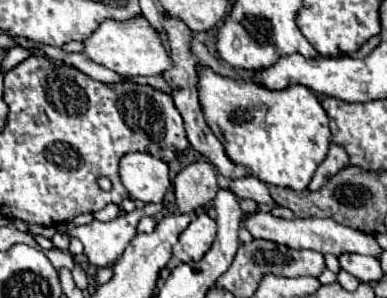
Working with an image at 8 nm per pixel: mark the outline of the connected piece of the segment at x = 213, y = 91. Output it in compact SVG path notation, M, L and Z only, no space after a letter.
M198 67L198 77L204 117L226 143L228 157L248 167L252 175L260 175L268 185L304 191L316 167L324 161L332 141L328 115L316 99L316 93L304 85L270 91L254 81L238 83L204 67Z

